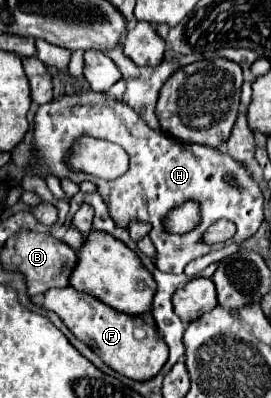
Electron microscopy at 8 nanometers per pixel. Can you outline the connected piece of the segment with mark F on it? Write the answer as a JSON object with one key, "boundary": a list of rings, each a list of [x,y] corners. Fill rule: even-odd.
{"boundary":[[[74,287],[48,289],[44,297],[44,309],[54,311],[78,339],[92,347],[92,351],[120,375],[126,375],[136,381],[146,381],[156,375],[168,361],[168,345],[164,343],[160,333],[142,319],[114,311],[110,305],[102,303],[94,295],[76,291]],[[138,329],[146,331],[144,339],[140,337]]]}

